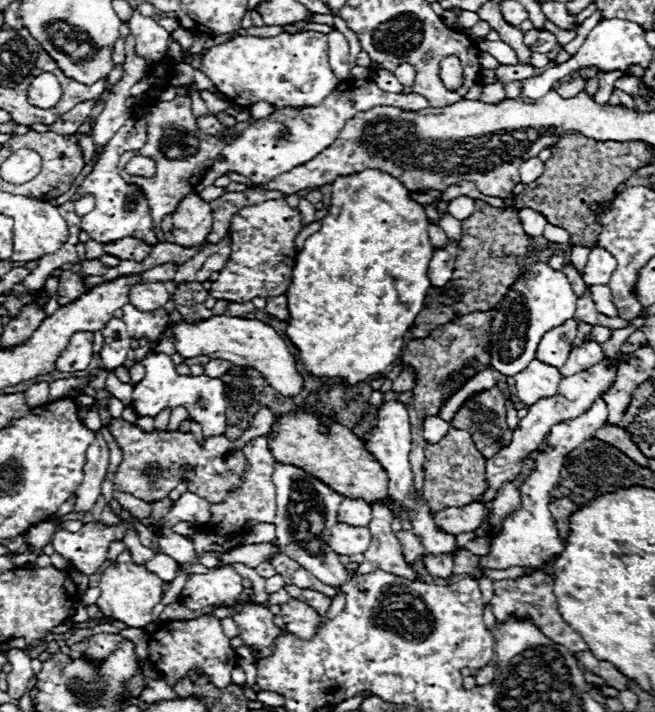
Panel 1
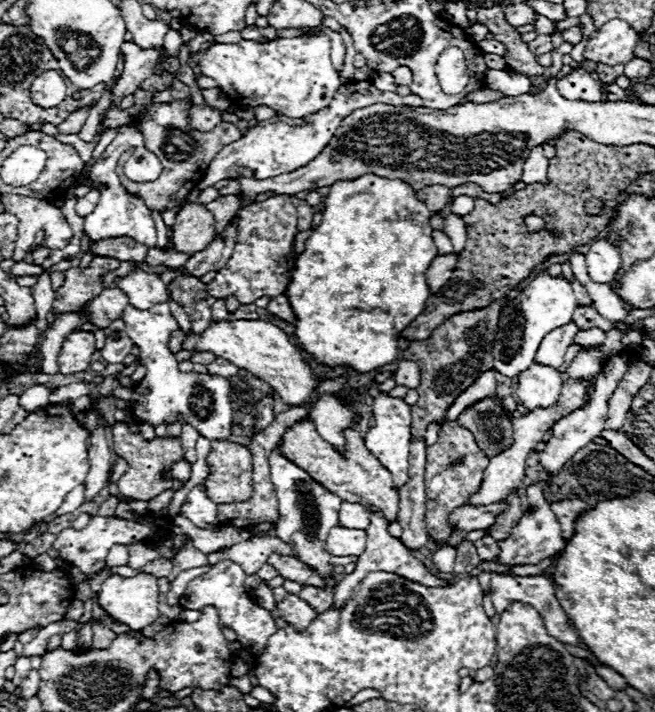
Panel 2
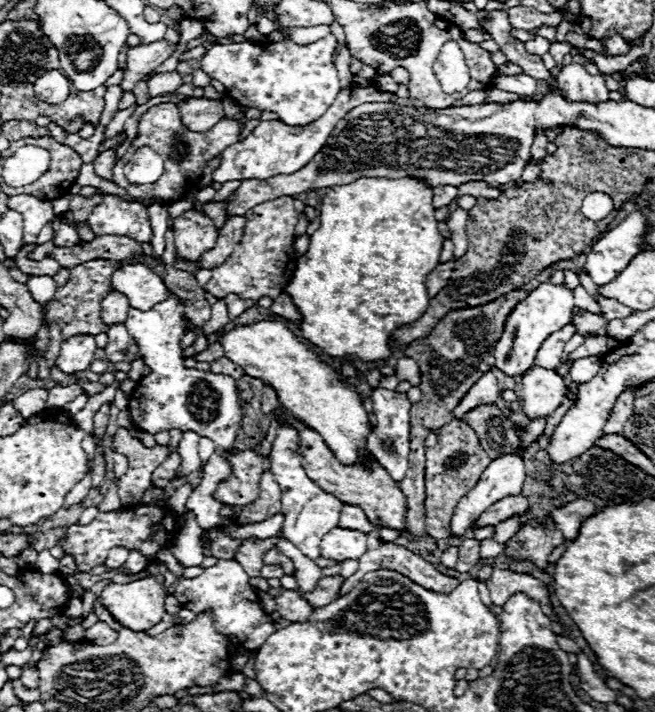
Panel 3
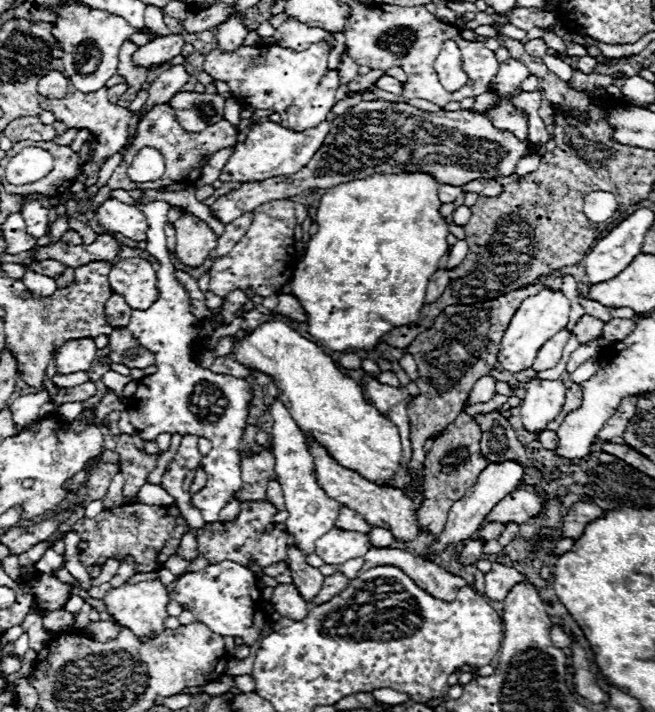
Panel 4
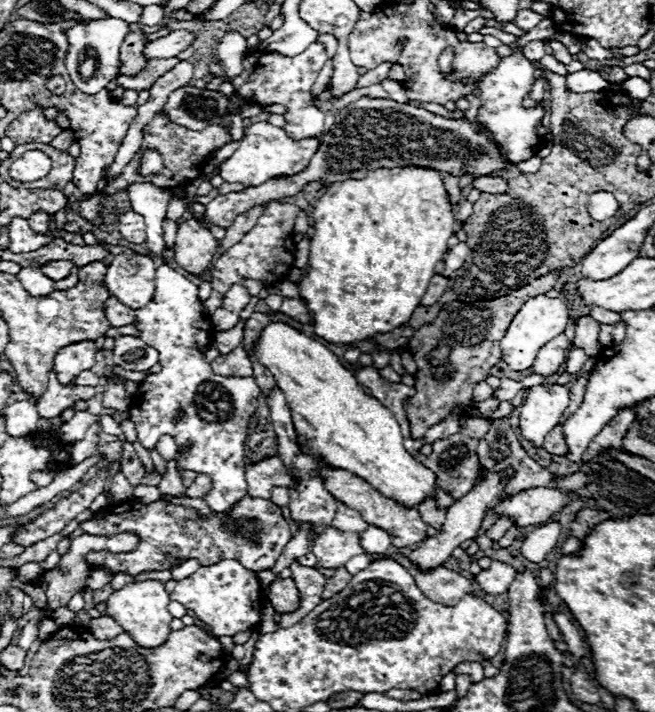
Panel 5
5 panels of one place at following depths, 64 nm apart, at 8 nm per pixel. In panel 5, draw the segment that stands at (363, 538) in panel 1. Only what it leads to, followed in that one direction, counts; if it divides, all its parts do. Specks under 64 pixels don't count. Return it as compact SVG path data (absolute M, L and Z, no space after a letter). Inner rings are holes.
M328 528L322 536L318 536L312 552L318 558L318 568L340 568L350 558L364 554L364 548L360 546L360 536L356 532Z

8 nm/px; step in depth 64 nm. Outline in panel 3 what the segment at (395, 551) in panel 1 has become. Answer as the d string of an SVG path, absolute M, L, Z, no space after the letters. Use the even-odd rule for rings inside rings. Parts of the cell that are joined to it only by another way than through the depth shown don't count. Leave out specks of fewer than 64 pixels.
M374 526L374 528L370 530L366 552L358 558L358 572L344 580L344 584L342 584L342 588L340 588L340 596L346 596L346 594L348 594L348 592L350 592L350 590L364 578L366 572L382 570L382 568L392 568L394 572L400 572L400 574L404 574L406 578L414 580L416 584L422 584L424 588L430 588L430 590L436 590L436 592L452 592L452 590L460 584L456 578L444 576L444 574L440 574L438 570L434 570L432 564L428 564L428 562L422 560L420 556L412 554L408 548L398 546L398 544L394 544L394 542L382 542L382 540L380 540L380 530L382 530L382 526Z

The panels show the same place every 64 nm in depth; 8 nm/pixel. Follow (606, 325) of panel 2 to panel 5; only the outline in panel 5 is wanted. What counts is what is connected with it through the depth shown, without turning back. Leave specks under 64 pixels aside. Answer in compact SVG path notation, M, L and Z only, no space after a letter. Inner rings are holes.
M582 316L576 324L576 336L574 336L576 348L586 350L586 354L588 352L596 354L600 350L598 332L600 332L600 324L592 316Z

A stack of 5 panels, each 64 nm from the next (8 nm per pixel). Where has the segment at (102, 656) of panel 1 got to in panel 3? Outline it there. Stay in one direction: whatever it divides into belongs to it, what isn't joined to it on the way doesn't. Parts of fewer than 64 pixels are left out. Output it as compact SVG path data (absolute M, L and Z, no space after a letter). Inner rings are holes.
M96 622L92 628L88 628L88 630L84 632L84 636L86 636L92 644L106 646L106 644L110 644L110 642L116 640L118 632L112 630L112 628L110 628L108 624L104 624L104 622Z

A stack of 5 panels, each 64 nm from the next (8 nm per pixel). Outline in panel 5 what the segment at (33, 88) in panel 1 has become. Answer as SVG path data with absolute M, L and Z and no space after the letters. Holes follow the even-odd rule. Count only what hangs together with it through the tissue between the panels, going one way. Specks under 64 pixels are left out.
M50 76L50 78L46 80L46 90L50 90L50 92L56 94L56 96L60 96L60 94L64 94L64 90L66 90L66 80L64 80L62 76Z

